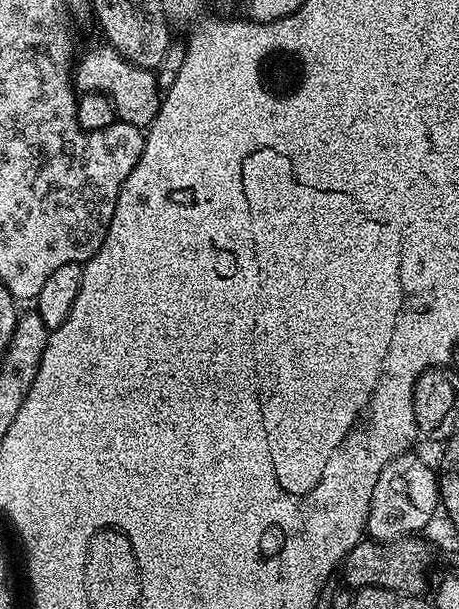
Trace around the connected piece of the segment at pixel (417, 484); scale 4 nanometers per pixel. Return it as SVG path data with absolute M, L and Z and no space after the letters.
M406 452L388 463L383 473L379 473L379 481L375 481L369 519L365 522L368 538L378 539L381 543L408 539L430 523L440 503L440 484L436 470L424 465L416 452Z

